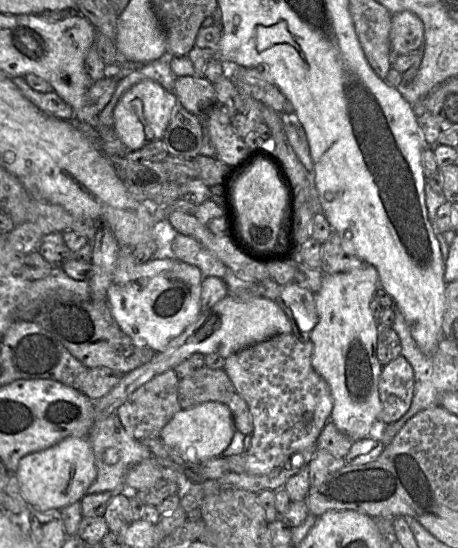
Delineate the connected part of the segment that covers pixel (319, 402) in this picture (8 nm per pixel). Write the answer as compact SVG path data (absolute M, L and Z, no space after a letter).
M287 333L243 348L225 359L223 370L233 383L236 393L247 403L253 419L251 447L244 453L245 473L268 474L284 465L293 454L316 447L322 429L330 420L333 399L328 384L312 367L312 352L311 341L303 342L294 334Z

